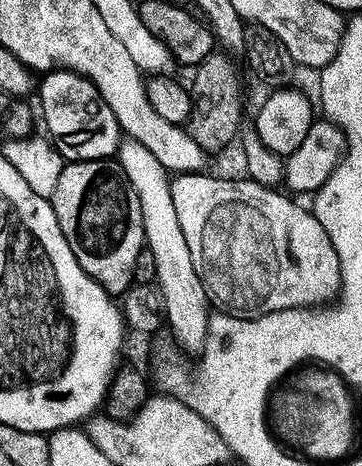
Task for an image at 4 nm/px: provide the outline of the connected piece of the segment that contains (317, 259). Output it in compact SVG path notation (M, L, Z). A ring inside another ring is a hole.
M199 172L197 174L174 174L170 182L171 200L174 201L176 218L179 221L180 230L183 232L184 240L187 241L188 250L191 253L191 262L196 272L199 274L199 280L206 289L209 301L213 303L219 311L225 312L231 316L261 316L263 314L281 315L287 310L304 310L307 308L321 308L327 304L333 303L337 299L342 288L342 273L340 272L340 256L336 256L336 248L324 232L324 224L309 209L306 210L298 202L293 202L289 198L291 195L277 194L277 189L262 186L251 180L244 182L229 182L209 176L207 173Z

